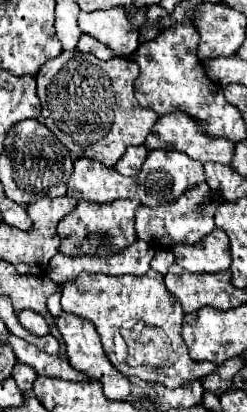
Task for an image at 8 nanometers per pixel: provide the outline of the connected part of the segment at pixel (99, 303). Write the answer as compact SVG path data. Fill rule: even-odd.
M153 269L141 277L137 275L113 277L103 273L97 273L97 275L83 273L79 275L77 281L63 285L61 307L65 313L75 313L79 317L89 319L95 325L97 333L101 335L101 343L109 361L127 377L139 377L149 383L161 383L167 389L177 389L191 383L193 379L201 379L217 371L215 363L195 363L187 355L187 347L181 337L181 321L185 317L185 311L181 309L179 301L167 291L163 283L163 275Z

